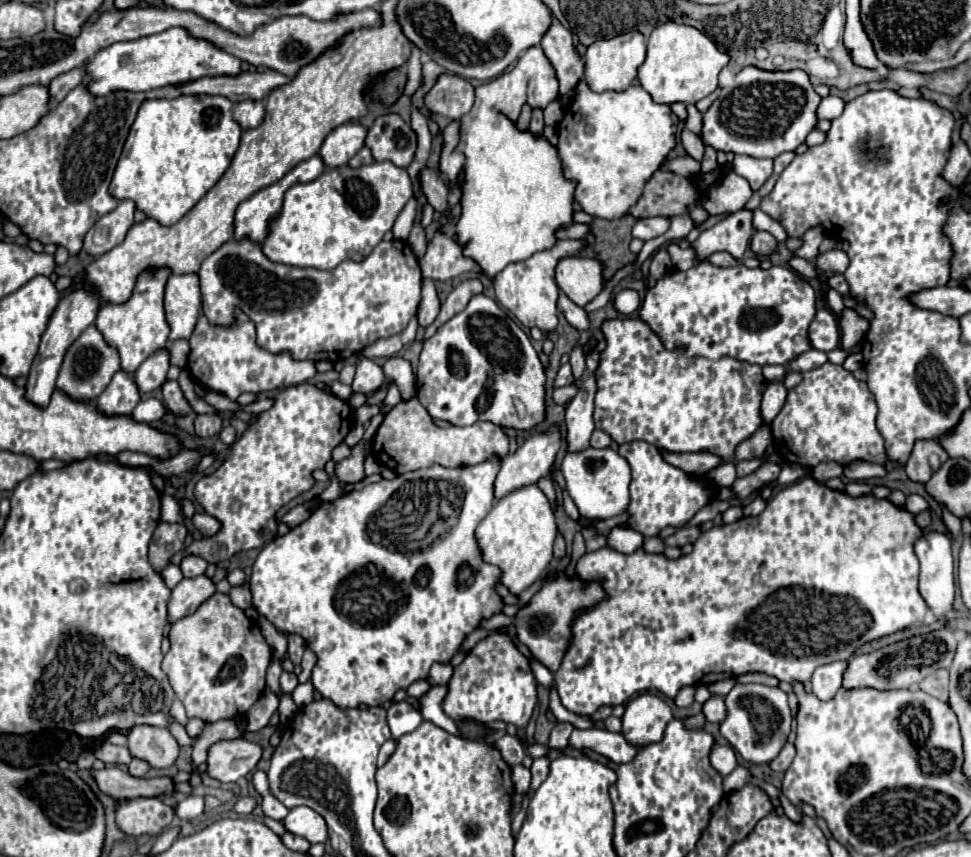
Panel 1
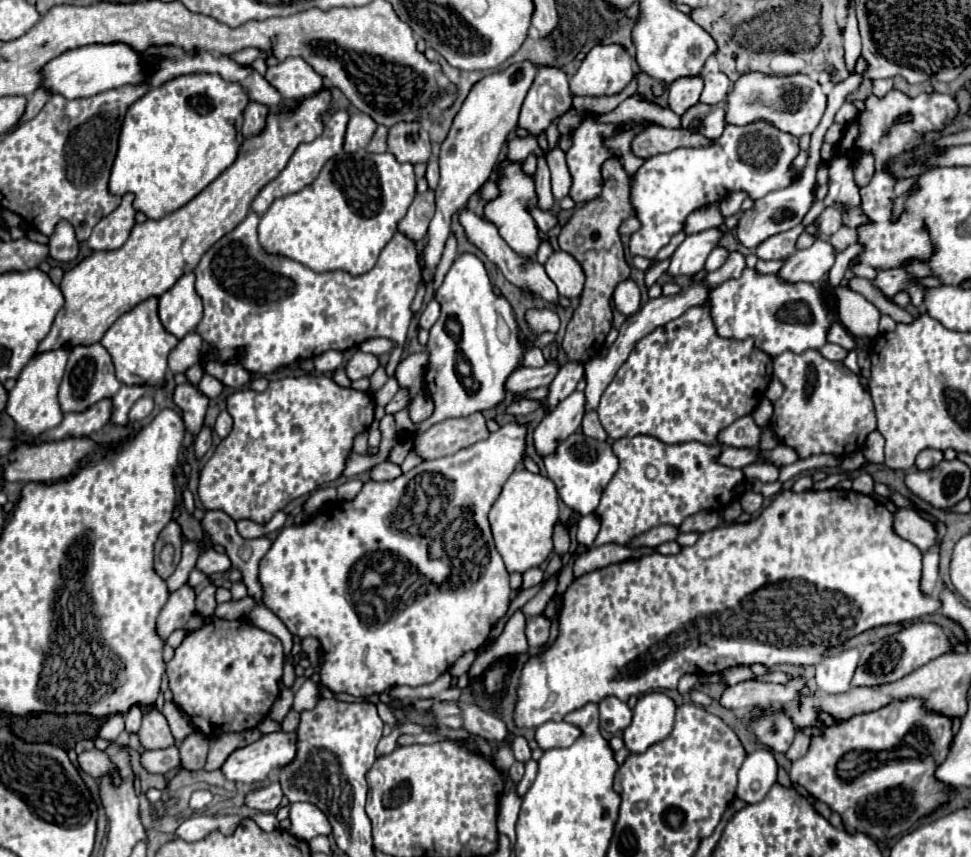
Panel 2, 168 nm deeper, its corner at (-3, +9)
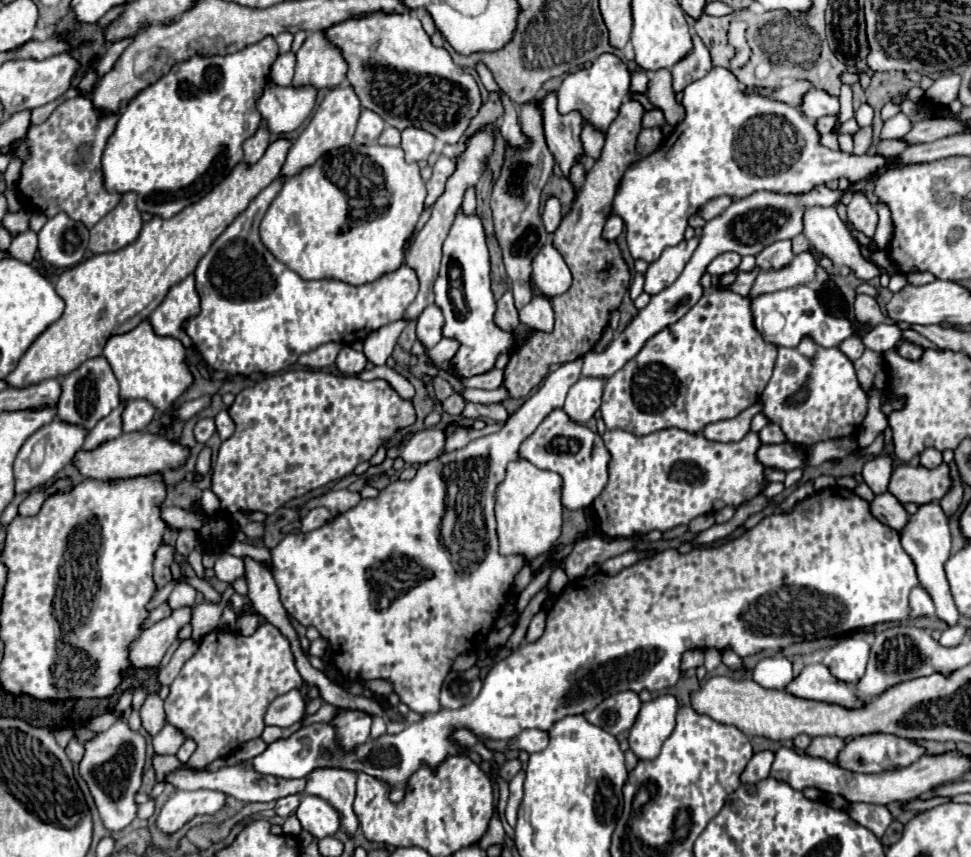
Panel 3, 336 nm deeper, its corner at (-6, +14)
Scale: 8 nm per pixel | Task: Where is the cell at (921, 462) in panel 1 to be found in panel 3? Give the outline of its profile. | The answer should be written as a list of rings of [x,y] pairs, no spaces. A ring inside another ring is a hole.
[[[926,448],[922,454],[920,454],[920,466],[924,468],[936,468],[942,464],[942,452],[936,450],[936,448]]]

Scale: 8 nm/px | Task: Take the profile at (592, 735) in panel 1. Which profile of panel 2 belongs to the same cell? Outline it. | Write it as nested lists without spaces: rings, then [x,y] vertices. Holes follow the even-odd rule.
[[[547,721],[547,723],[539,725],[537,733],[535,733],[539,747],[545,751],[553,749],[553,747],[569,747],[579,737],[581,737],[581,729],[571,723],[565,723],[565,721],[559,721],[559,723]]]

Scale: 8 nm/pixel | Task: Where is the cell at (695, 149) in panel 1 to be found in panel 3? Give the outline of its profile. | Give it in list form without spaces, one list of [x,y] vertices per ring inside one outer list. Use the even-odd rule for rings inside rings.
[[[630,72],[630,74],[632,74],[632,90],[644,94],[648,86],[648,76],[644,72]]]

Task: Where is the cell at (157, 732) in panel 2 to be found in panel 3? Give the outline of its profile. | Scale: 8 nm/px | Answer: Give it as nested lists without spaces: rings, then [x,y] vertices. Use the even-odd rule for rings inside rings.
[[[156,692],[146,696],[144,704],[140,706],[140,718],[142,718],[144,730],[150,736],[156,736],[164,728],[164,704]]]

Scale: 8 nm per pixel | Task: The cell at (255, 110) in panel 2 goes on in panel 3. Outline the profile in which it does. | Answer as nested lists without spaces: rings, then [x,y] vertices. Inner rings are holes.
[[[262,122],[258,132],[244,142],[244,164],[248,164],[248,166],[256,164],[264,156],[268,144],[270,144],[270,136],[268,136],[268,132],[264,132],[264,122]]]

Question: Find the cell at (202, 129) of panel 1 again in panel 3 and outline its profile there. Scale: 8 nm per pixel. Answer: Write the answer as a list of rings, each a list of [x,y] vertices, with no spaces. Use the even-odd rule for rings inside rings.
[[[266,36],[262,38],[260,42],[256,44],[250,44],[250,46],[244,46],[242,50],[234,52],[234,54],[226,54],[226,56],[192,56],[188,60],[182,60],[182,62],[176,62],[172,66],[172,70],[168,72],[168,76],[162,76],[158,82],[150,84],[148,88],[140,90],[128,104],[128,108],[122,112],[122,116],[118,118],[118,124],[116,124],[116,130],[114,134],[110,136],[106,148],[104,148],[104,154],[102,154],[102,176],[104,176],[104,188],[108,192],[118,192],[118,194],[126,194],[126,192],[134,192],[138,194],[138,200],[136,200],[136,208],[140,212],[148,212],[152,216],[160,216],[160,218],[172,218],[174,214],[178,214],[182,208],[198,202],[200,198],[204,198],[216,184],[220,184],[232,170],[236,164],[242,162],[242,144],[244,140],[248,140],[250,136],[256,134],[258,126],[260,126],[260,112],[256,108],[256,102],[258,98],[262,96],[264,92],[264,86],[270,82],[270,66],[274,64],[274,60],[278,58],[278,46],[276,46],[276,40],[272,36]]]

